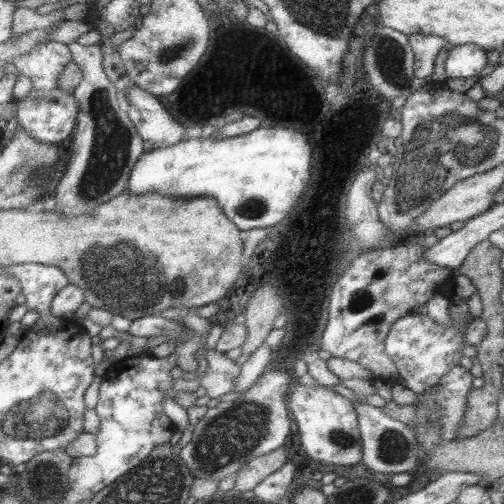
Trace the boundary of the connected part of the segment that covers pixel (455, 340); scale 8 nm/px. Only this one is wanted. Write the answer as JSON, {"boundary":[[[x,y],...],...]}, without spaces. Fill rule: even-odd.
{"boundary":[[[465,299],[449,300],[449,326],[440,326],[426,313],[411,311],[392,322],[384,341],[384,353],[396,366],[396,372],[403,380],[403,385],[414,393],[425,392],[435,386],[452,366],[459,365],[461,347],[466,344],[464,330],[461,328],[462,318],[469,313],[469,305]]]}

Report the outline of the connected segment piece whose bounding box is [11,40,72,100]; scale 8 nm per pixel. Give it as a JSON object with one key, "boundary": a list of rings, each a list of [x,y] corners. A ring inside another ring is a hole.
{"boundary":[[[51,40],[12,58],[11,65],[15,67],[15,72],[30,78],[28,96],[39,100],[58,86],[57,79],[62,68],[71,60],[68,46]]]}

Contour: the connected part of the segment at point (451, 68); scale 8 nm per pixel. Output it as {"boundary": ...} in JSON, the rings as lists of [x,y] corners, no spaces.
{"boundary":[[[474,44],[455,45],[448,50],[444,61],[444,71],[448,78],[469,78],[477,76],[485,64],[486,50]]]}

